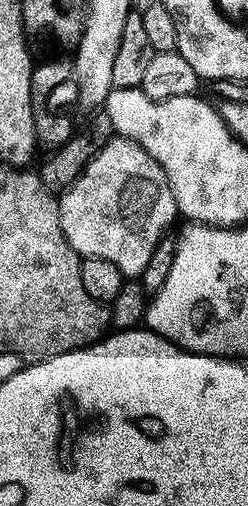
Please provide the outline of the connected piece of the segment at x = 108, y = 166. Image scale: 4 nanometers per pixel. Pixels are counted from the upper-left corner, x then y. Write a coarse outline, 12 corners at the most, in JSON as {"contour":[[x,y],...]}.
{"contour":[[111,136],[58,195],[65,240],[138,279],[177,218],[161,164]]}

